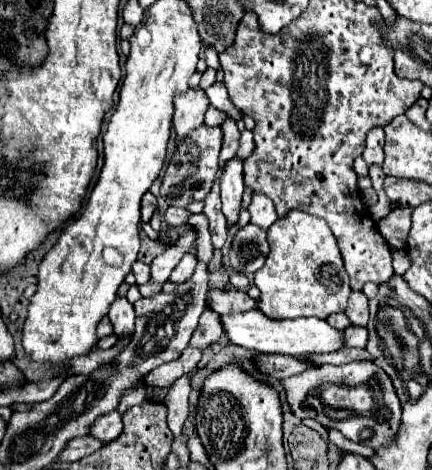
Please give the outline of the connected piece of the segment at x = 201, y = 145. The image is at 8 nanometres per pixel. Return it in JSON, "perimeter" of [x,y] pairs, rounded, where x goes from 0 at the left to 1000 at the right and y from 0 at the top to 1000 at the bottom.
{"perimeter":[[[461,268],[451,277],[442,277],[405,315],[387,357],[382,357],[382,374],[373,383],[373,421],[391,434],[391,438],[419,438],[428,443],[428,434],[447,430],[447,426],[470,426],[479,417],[479,409],[493,396],[498,370],[502,370],[502,336],[507,336],[507,319],[512,319],[512,298],[516,298],[516,281],[507,268]]]}

